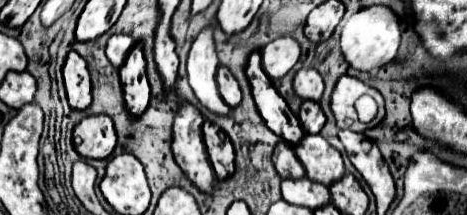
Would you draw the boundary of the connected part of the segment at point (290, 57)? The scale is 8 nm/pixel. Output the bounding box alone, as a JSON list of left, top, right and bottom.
[261,36,301,78]

